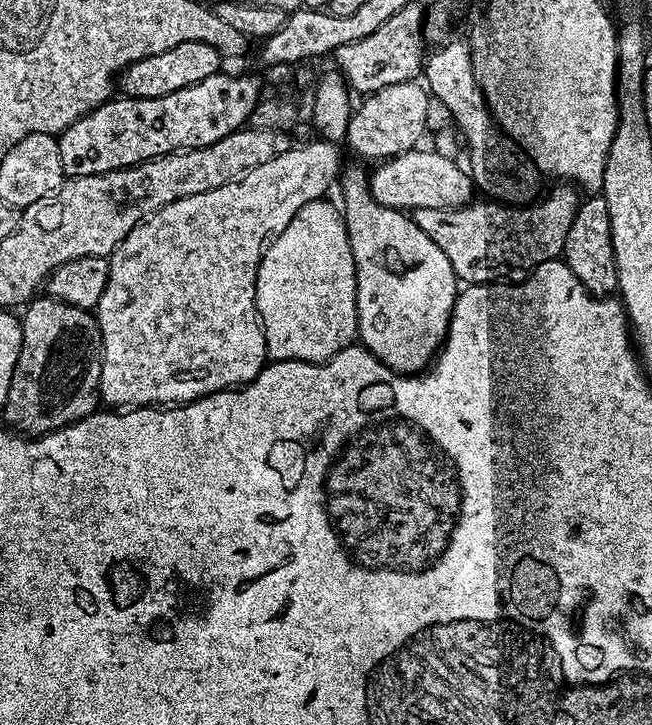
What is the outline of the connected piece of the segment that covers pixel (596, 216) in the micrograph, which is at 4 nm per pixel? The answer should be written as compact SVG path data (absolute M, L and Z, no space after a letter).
M592 194L581 199L580 208L574 214L574 223L570 226L570 234L566 234L566 246L562 259L586 286L591 296L611 297L619 289L618 266L614 258L614 242L612 241L612 227L610 226L610 206L603 194Z

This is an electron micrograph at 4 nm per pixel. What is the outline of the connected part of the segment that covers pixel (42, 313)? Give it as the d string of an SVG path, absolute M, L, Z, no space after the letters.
M47 294L33 299L23 312L21 353L2 416L9 429L35 438L57 432L97 411L102 374L100 327L89 309L53 300Z

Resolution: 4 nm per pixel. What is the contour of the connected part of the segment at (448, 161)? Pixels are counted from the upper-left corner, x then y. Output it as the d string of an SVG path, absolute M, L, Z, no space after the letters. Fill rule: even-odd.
M417 146L377 163L370 172L372 195L382 206L411 210L413 208L462 208L473 203L474 185L467 167L460 168L451 156L443 156L431 147Z

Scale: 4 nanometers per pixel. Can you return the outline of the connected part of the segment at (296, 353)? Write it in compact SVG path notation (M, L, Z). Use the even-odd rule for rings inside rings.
M325 198L314 202L306 202L306 206L302 206L302 210L298 210L298 214L294 214L294 218L290 218L290 226L286 226L286 230L282 230L282 234L278 234L278 238L265 248L264 256L260 260L260 269L256 275L256 313L260 316L260 325L264 327L269 361L301 360L307 364L323 364L324 361L329 360L330 357L338 354L357 339L354 254L350 250L350 238L346 234L341 209L335 203L332 205L330 201L331 199Z

